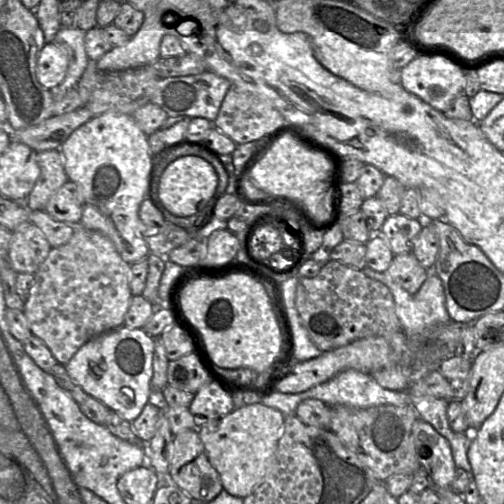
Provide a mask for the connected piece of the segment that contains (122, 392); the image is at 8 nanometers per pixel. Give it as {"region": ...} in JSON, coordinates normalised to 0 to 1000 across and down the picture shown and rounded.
{"region":[[[242,647],[163,685],[129,732],[173,784],[262,839],[300,792],[306,690],[308,673],[282,651]]]}

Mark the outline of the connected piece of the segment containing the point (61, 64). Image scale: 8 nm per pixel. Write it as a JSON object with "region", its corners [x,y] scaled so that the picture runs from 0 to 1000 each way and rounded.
{"region":[[[107,85],[89,87],[73,115],[71,151],[77,165],[95,179],[117,171],[133,147],[131,105]]]}

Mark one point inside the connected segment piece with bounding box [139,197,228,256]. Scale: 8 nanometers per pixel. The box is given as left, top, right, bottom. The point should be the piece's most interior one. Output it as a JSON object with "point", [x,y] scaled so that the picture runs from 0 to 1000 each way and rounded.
{"point":[321,468]}

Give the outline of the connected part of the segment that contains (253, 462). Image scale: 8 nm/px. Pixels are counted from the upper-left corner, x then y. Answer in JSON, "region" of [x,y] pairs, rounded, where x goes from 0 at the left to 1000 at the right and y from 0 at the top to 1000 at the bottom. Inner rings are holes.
{"region":[[[520,800],[464,812],[444,827],[395,847],[393,863],[413,911],[437,942],[442,970],[454,980],[486,988],[526,948],[550,891],[565,837],[565,823]]]}

